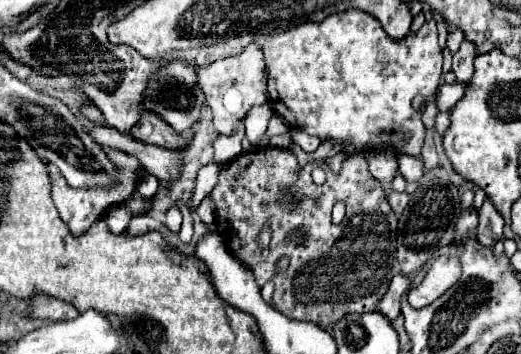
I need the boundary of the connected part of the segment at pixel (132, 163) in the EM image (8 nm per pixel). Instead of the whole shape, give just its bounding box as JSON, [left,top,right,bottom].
[52,148,140,236]

